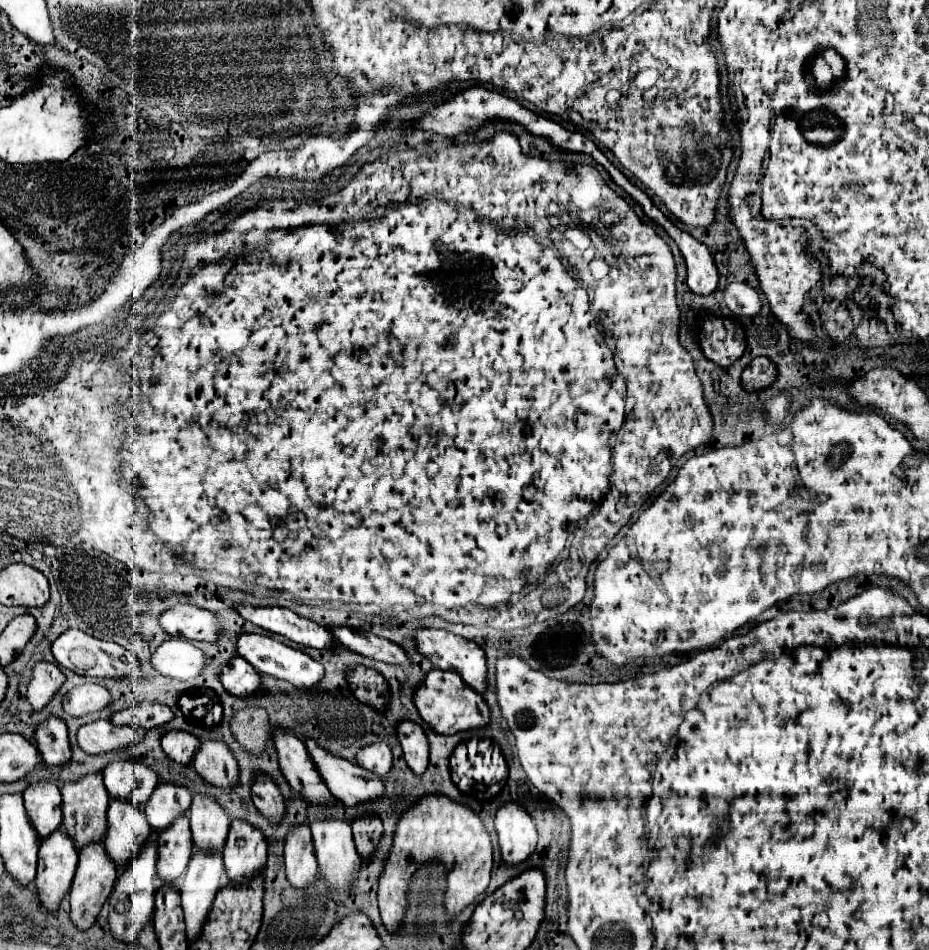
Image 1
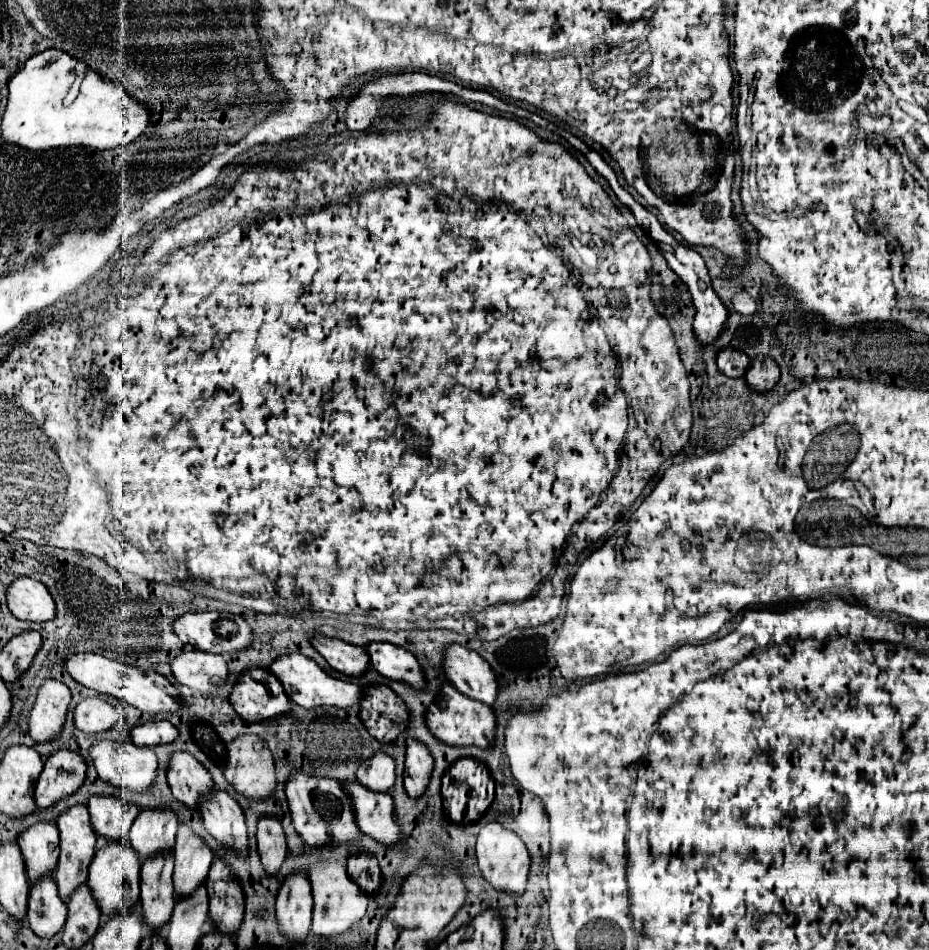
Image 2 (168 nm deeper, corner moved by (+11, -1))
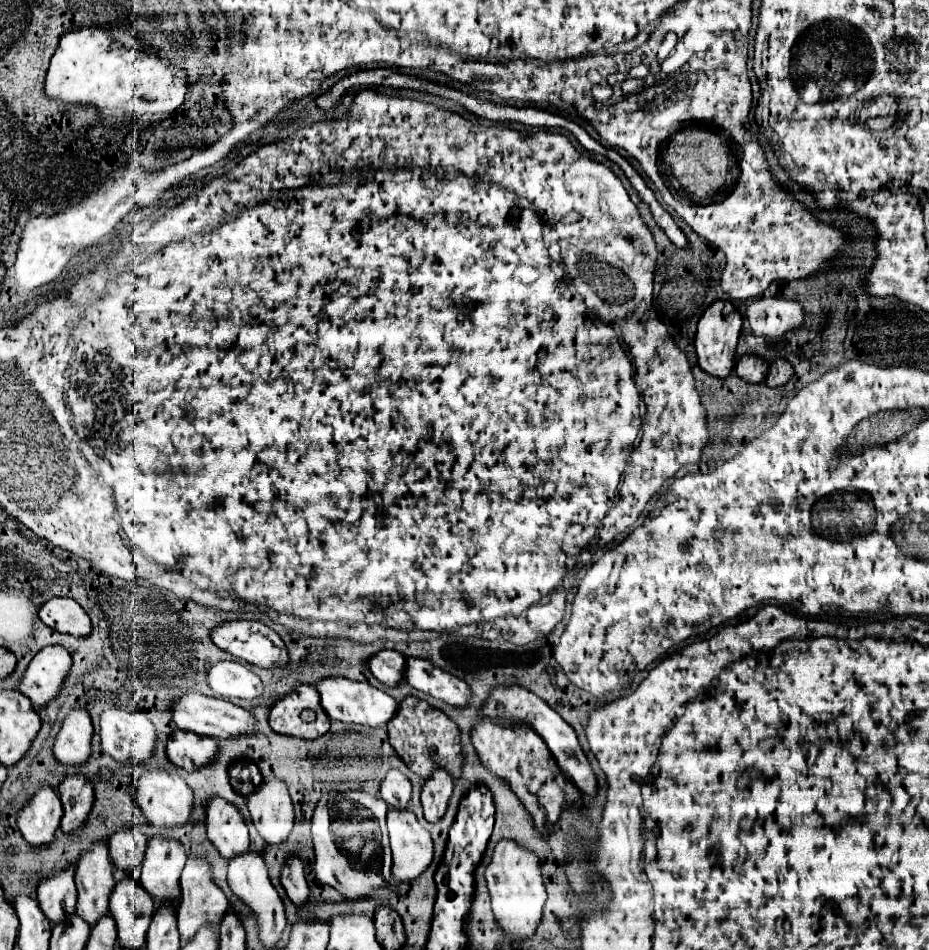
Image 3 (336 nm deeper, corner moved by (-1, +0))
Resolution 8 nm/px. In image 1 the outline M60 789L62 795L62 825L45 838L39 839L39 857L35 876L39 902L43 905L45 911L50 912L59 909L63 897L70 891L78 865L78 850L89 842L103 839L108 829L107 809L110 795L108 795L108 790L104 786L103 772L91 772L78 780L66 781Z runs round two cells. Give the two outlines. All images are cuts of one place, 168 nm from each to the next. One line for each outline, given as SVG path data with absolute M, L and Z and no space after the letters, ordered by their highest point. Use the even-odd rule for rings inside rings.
M91 772L75 781L66 781L61 789L62 825L73 839L76 849L89 842L103 839L108 829L107 809L110 800L103 781L103 772Z
M63 825L59 826L45 838L39 839L39 857L35 882L40 903L45 911L56 911L59 909L63 897L69 893L72 879L78 865L78 849L73 839L68 835Z

